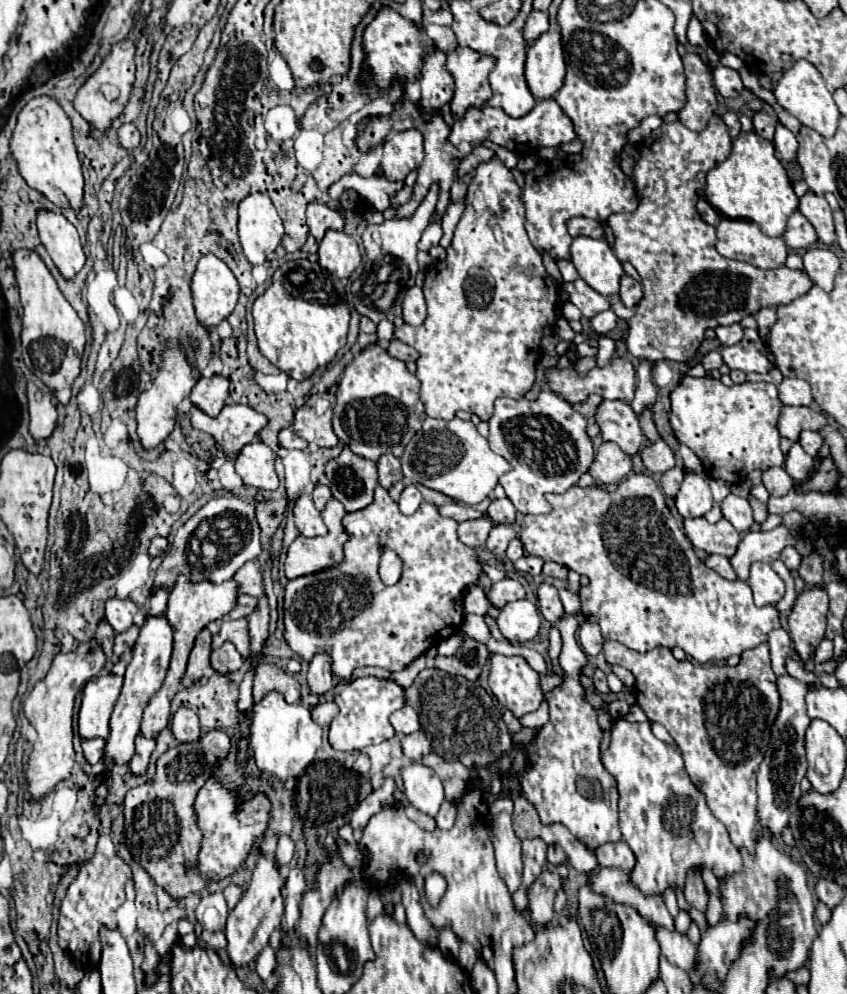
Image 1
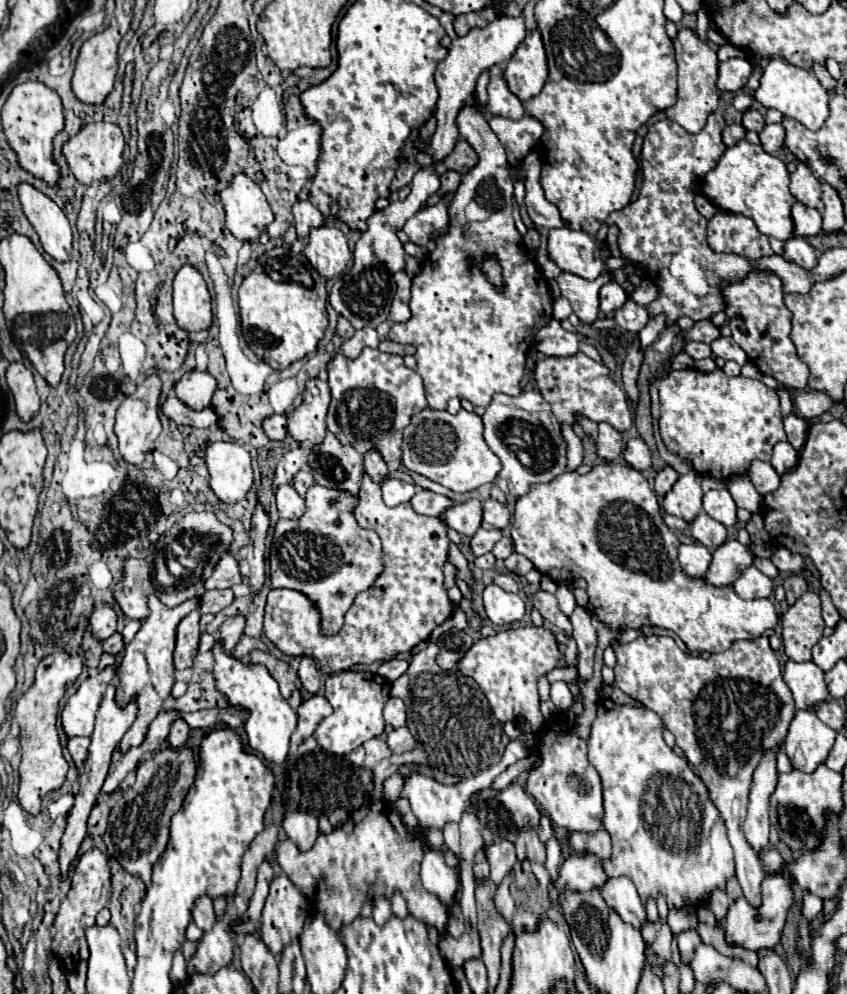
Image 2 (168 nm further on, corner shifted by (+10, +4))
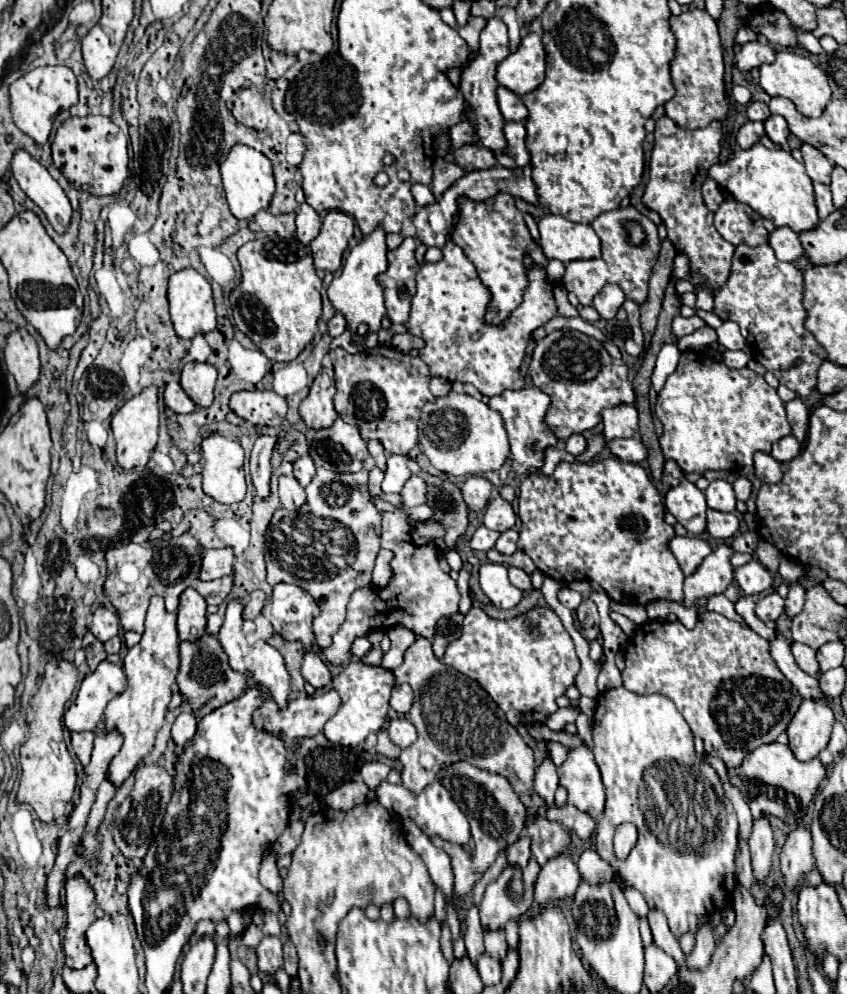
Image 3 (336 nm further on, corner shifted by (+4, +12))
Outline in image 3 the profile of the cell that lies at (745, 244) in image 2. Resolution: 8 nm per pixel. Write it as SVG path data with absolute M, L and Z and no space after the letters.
M724 200L716 210L714 226L720 236L734 246L768 244L768 230L762 224L762 216L756 214L748 204Z

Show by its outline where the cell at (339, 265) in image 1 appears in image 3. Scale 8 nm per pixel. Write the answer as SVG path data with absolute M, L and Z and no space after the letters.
M328 212L322 220L320 234L312 240L312 256L316 270L336 272L342 266L342 256L348 246L348 240L354 232L352 216L344 212Z

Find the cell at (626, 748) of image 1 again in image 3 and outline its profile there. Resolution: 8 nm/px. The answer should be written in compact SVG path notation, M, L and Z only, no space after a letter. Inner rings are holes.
M626 688L600 692L594 712L592 742L592 752L606 788L606 808L604 816L598 820L596 852L626 876L626 884L636 888L650 908L658 908L666 914L676 938L684 932L694 934L700 920L710 918L726 906L730 902L730 892L736 888L734 854L738 850L738 820L730 800L724 802L720 778L696 754L694 736L686 720L682 720L682 714L666 696L634 694ZM622 822L636 824L640 832L638 844L626 860L618 860L612 850L614 830Z

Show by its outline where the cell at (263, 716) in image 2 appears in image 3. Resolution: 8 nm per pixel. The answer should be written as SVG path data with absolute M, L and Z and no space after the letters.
M230 602L226 616L224 616L224 624L220 628L218 640L224 648L224 652L230 658L230 668L236 672L246 674L254 684L258 684L260 688L264 688L274 702L278 704L280 710L288 708L288 694L290 694L290 676L288 670L284 666L284 658L278 650L274 650L272 646L268 646L264 640L260 640L256 636L256 626L252 620L244 620L242 622L242 604L240 602Z

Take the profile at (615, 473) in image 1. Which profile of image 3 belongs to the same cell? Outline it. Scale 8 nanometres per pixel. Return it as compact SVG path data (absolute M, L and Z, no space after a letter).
M618 406L618 408L606 408L602 412L604 422L604 438L608 442L616 438L632 438L638 434L638 412L634 406Z

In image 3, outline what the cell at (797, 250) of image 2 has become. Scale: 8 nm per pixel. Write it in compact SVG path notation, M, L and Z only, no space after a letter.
M776 228L770 234L770 246L776 252L776 258L782 262L794 262L800 256L804 256L804 246L798 238L798 234L790 228Z

